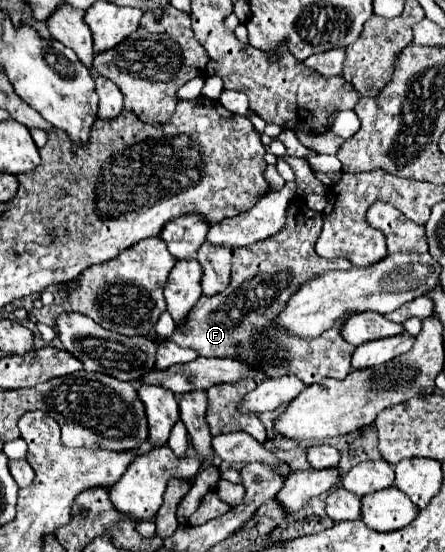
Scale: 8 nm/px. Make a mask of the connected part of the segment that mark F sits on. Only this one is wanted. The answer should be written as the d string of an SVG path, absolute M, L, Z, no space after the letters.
M299 196L297 200L293 200L289 204L287 226L285 226L285 230L279 232L279 236L267 238L267 240L251 244L251 246L235 246L233 260L231 260L229 286L215 296L201 296L199 302L195 304L195 310L191 310L191 314L187 318L187 326L183 330L175 328L171 340L183 348L191 348L191 350L199 352L199 356L205 356L205 358L233 358L233 360L247 362L249 366L255 366L255 370L265 374L265 378L281 378L281 376L293 374L299 380L303 380L307 386L311 386L323 378L345 378L351 372L351 354L355 350L355 346L347 344L341 336L341 328L349 316L341 318L337 322L337 326L323 332L323 336L317 336L315 340L303 340L303 338L299 340L297 336L291 338L281 328L277 330L277 322L275 322L275 318L281 314L281 310L287 306L289 298L299 290L301 284L317 278L319 274L323 274L327 270L349 270L351 268L351 262L347 262L345 258L325 260L315 254L315 242L321 232L321 218L323 216L319 212L309 210L305 200Z

